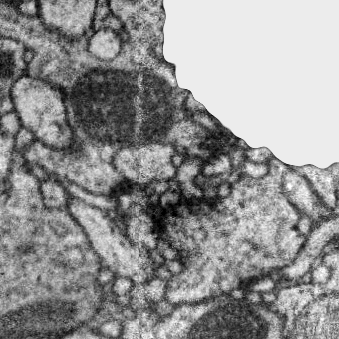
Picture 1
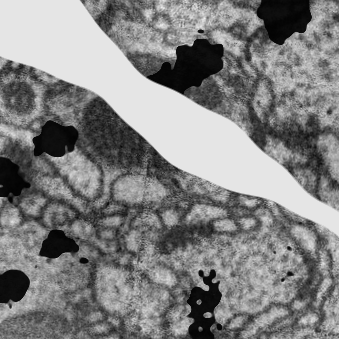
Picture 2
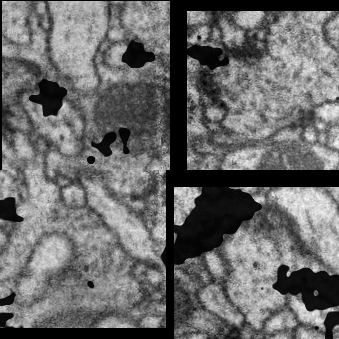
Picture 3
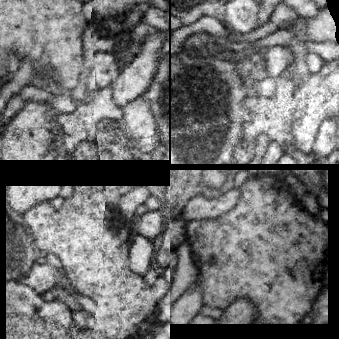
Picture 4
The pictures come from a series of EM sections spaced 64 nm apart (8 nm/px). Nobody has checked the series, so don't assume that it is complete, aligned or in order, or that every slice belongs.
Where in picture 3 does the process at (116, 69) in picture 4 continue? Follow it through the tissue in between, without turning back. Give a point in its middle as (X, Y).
(73, 195)

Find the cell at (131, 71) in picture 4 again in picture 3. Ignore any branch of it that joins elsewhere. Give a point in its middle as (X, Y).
(60, 123)

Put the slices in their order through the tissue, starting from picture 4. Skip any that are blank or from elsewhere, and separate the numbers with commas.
4, 2, 1, 3

